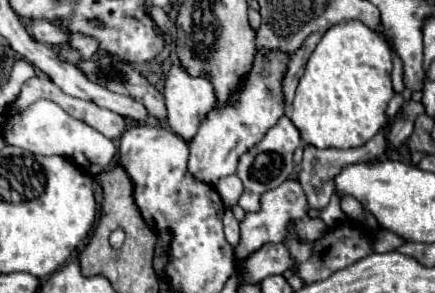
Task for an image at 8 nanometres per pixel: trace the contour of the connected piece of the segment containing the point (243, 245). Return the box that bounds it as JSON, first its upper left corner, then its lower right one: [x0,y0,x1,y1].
[234,179,326,265]

